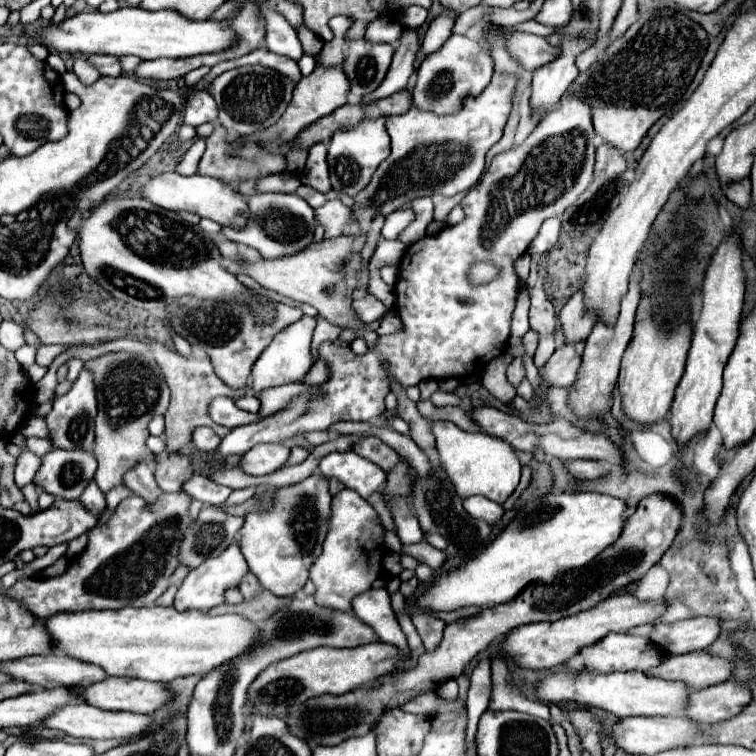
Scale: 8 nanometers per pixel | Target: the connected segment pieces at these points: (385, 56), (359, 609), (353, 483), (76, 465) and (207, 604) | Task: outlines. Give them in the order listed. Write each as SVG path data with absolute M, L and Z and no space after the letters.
M348 39L348 51L342 69L350 81L350 93L364 97L372 93L384 81L386 71L392 63L394 47L390 43L374 43L360 39Z
M384 587L372 589L370 593L362 593L360 597L356 597L352 601L352 609L358 615L358 619L368 623L376 631L380 641L400 645L400 649L404 649L406 653L410 651L406 635L402 633L394 617L394 611L390 609L390 595Z
M354 451L326 455L320 461L320 471L326 477L340 479L348 489L358 491L364 499L380 491L386 483L386 473L376 463L360 457Z
M52 449L42 457L42 465L34 475L34 485L58 499L80 499L88 481L96 473L92 453Z
M234 543L224 553L204 561L200 567L192 569L186 575L186 579L178 587L178 593L176 593L176 599L174 599L174 607L180 609L180 611L184 611L184 609L208 611L208 609L224 603L224 591L230 589L230 587L238 587L240 585L240 577L244 577L244 571L248 571L246 559L244 559L238 543Z

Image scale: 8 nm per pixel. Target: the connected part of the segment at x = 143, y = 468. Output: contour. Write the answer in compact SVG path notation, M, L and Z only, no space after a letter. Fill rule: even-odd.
M138 461L138 465L134 465L130 471L124 473L124 483L138 495L144 497L144 501L148 503L156 503L156 499L162 495L156 489L156 481L154 481L154 463L148 461Z

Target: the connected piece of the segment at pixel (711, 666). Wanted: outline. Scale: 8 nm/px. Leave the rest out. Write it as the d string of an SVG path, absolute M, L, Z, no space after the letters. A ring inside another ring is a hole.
M696 651L686 655L664 657L662 663L658 667L648 669L646 675L682 681L688 689L696 691L726 681L732 675L732 667L734 665L722 657L708 655L706 651Z

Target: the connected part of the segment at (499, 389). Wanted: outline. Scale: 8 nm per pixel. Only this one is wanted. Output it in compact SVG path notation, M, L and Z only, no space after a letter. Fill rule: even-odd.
M504 353L498 359L493 359L488 364L488 367L484 369L484 373L482 373L482 385L494 395L494 397L498 397L500 401L504 401L504 403L510 403L512 401L512 397L516 395L516 389L508 383L508 379L506 379L506 369L508 369L509 364L513 361L513 356Z

